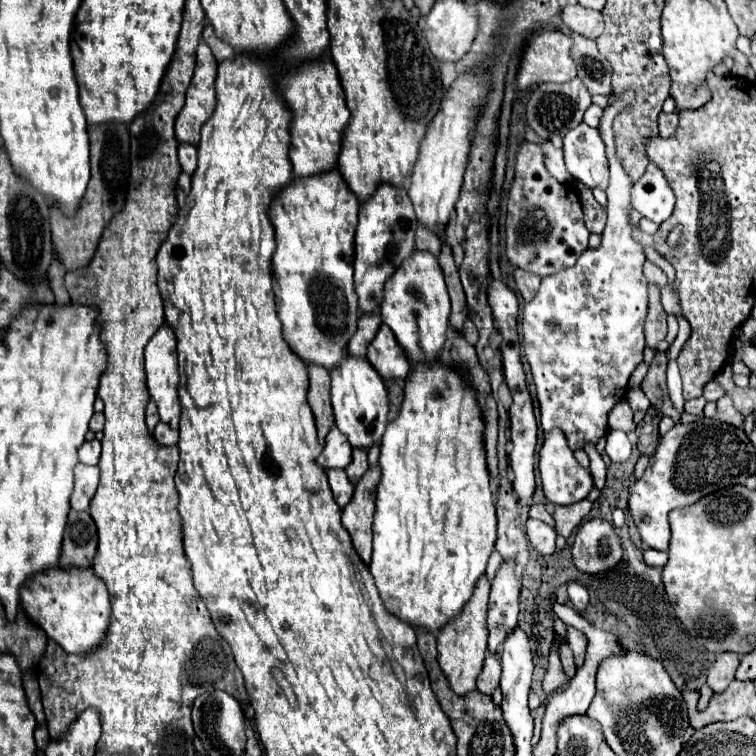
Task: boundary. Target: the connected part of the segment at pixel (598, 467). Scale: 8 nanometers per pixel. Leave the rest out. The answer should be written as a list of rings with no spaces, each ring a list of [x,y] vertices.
[[[588,442],[588,444],[584,446],[584,452],[586,452],[588,458],[590,458],[590,472],[592,472],[592,476],[594,476],[594,486],[596,486],[598,490],[602,490],[602,488],[604,488],[604,482],[606,482],[606,464],[604,464],[604,460],[600,458],[600,454],[598,454],[598,450],[596,450],[596,446],[594,446],[592,442]]]

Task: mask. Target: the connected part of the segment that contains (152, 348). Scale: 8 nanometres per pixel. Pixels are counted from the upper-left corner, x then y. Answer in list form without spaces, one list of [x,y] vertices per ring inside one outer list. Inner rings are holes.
[[[164,324],[156,336],[144,348],[146,356],[146,388],[150,398],[158,406],[160,422],[178,430],[180,402],[176,394],[176,338],[174,332]]]

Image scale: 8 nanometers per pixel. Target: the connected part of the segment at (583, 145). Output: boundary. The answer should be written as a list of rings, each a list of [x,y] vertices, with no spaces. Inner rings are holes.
[[[584,122],[572,128],[563,137],[564,162],[566,170],[586,184],[588,188],[604,190],[608,186],[608,162],[604,154],[604,142],[596,128]]]

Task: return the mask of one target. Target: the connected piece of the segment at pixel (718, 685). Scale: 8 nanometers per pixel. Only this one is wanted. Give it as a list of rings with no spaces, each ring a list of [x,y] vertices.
[[[734,652],[718,654],[716,660],[714,660],[714,664],[708,670],[706,684],[714,692],[724,692],[728,688],[728,684],[734,680],[736,666],[738,666],[738,654],[734,654]]]

